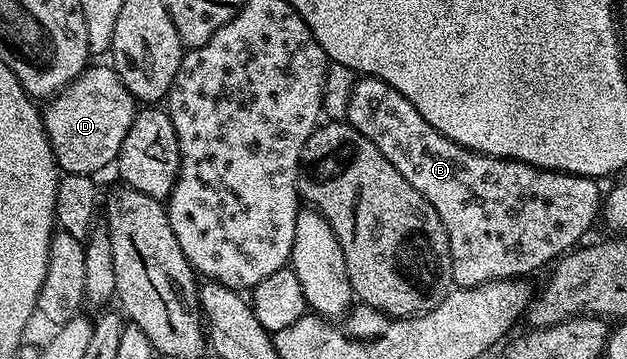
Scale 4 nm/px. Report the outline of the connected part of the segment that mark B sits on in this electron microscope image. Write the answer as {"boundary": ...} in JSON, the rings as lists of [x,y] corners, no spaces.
{"boundary":[[[361,76],[350,95],[347,124],[353,125],[406,179],[406,183],[419,191],[428,203],[438,211],[442,227],[450,243],[452,256],[452,280],[459,288],[478,287],[478,283],[490,283],[507,277],[527,278],[535,269],[551,266],[561,255],[579,246],[585,240],[584,232],[598,221],[602,209],[602,189],[590,177],[569,173],[555,173],[552,169],[539,169],[521,161],[507,161],[501,157],[488,157],[472,149],[454,143],[439,133],[390,83],[380,77]]]}

